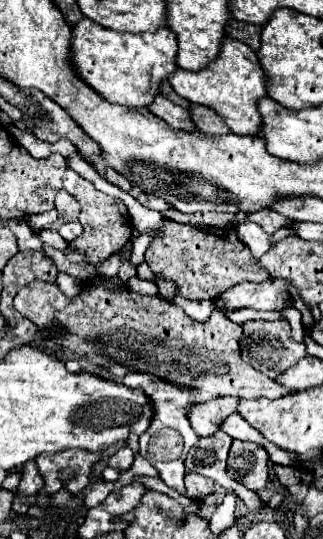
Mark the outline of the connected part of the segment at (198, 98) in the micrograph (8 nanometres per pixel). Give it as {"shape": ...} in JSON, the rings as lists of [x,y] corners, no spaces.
{"shape":[[[225,36],[221,50],[213,62],[197,72],[177,68],[167,80],[181,98],[215,110],[233,134],[259,134],[259,112],[255,104],[259,98],[267,96],[267,84],[255,52],[247,44]]]}

